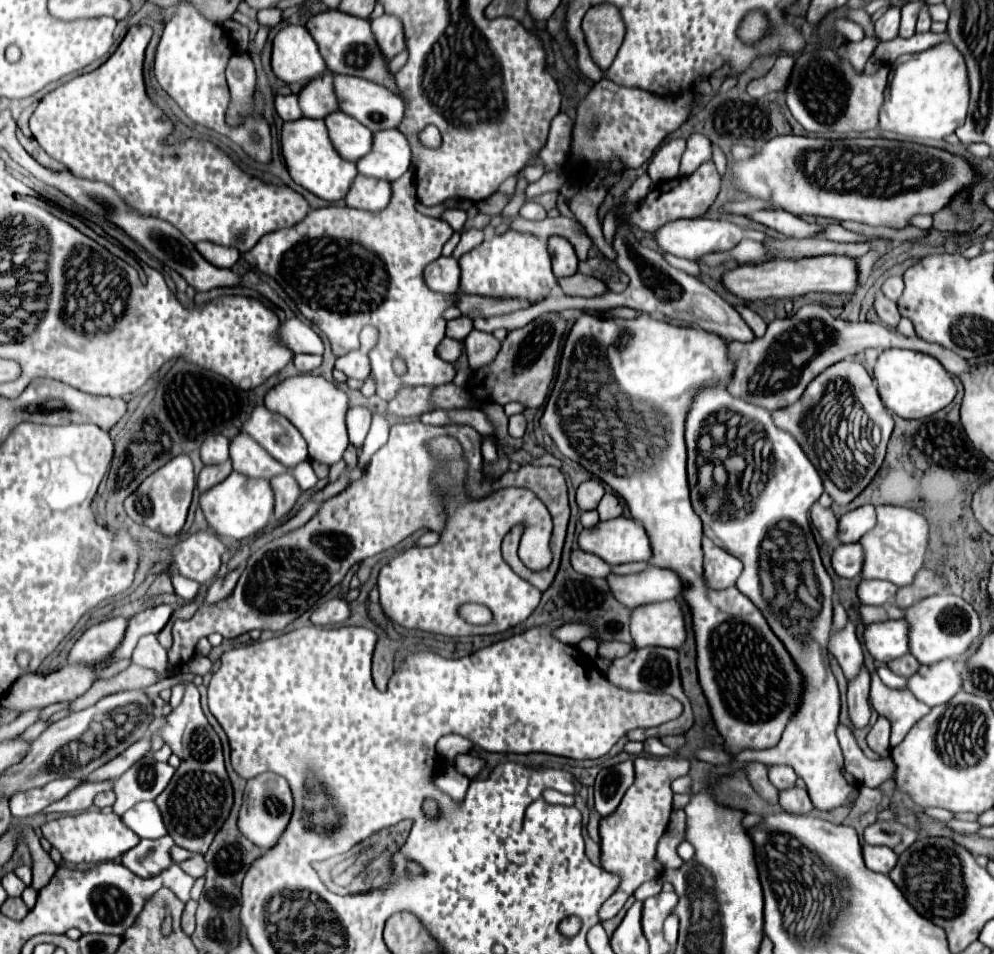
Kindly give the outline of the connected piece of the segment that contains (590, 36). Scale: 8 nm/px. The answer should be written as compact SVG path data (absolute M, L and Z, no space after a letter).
M595 5L583 17L583 33L587 47L601 71L605 71L615 59L621 41L625 37L625 25L615 5Z

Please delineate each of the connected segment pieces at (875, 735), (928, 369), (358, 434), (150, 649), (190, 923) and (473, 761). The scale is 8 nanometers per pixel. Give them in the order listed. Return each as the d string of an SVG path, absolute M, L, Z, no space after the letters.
M879 717L877 723L871 727L871 731L869 731L869 735L867 735L869 747L871 747L875 753L879 753L881 757L887 757L889 751L891 751L891 747L889 747L889 729L891 729L889 721L887 721L885 717Z
M885 349L875 363L873 379L877 383L883 405L903 419L929 417L931 413L947 407L957 393L951 375L935 357L909 349Z
M363 405L349 407L349 411L345 415L345 423L347 423L347 431L349 431L349 441L357 449L361 449L365 435L369 431L369 425L371 425L371 411Z
M145 635L139 639L131 661L135 665L141 667L149 667L155 669L159 675L169 677L171 675L171 665L167 663L167 649L161 647L161 643L157 641L157 635Z
M189 899L187 905L185 905L185 911L183 911L183 923L181 923L185 935L191 935L193 929L195 929L195 909L197 909L197 901Z
M459 755L455 765L457 765L459 773L463 773L469 779L473 779L485 767L485 761L481 757L473 757L473 755Z

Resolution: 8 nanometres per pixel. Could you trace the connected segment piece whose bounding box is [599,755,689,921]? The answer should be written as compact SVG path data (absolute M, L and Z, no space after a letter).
M637 757L635 759L635 783L627 789L621 805L615 813L603 817L599 821L599 835L601 835L601 867L621 875L621 885L617 893L613 893L599 909L599 919L607 921L619 913L625 901L635 893L635 889L651 879L661 877L663 867L655 857L657 841L668 827L671 815L671 781L687 775L689 759L685 757Z

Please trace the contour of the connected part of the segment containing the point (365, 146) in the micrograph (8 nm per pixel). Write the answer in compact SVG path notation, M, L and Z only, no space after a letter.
M335 111L327 115L325 119L329 139L335 145L335 151L347 159L347 161L357 161L359 157L367 155L373 143L373 133L361 125L357 119L349 117L343 111Z

